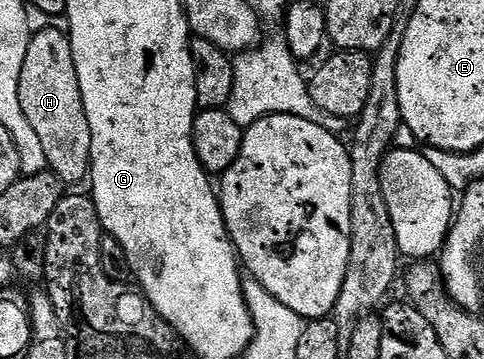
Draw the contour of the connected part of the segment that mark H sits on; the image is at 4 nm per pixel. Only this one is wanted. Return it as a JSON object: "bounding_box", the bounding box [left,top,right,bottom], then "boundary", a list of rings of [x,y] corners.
{"bounding_box":[20,28,92,186],"boundary":[[[46,28],[31,35],[28,54],[24,54],[24,70],[20,70],[20,106],[24,110],[24,118],[28,118],[44,146],[47,169],[56,173],[63,185],[70,186],[87,179],[92,130],[88,126],[88,114],[80,94],[80,78],[76,78],[70,37],[60,28]]]}

